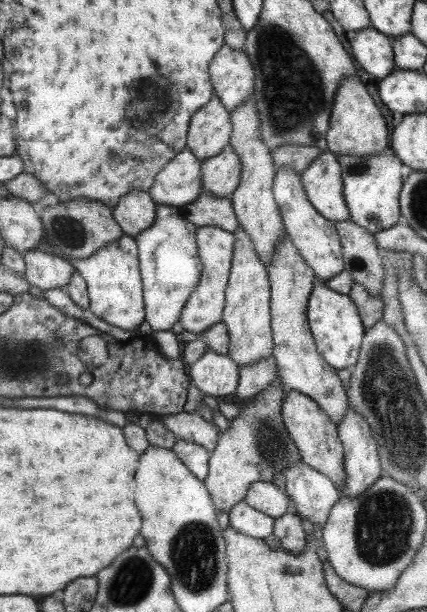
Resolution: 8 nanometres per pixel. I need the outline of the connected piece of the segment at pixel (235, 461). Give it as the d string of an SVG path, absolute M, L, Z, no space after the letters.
M282 379L273 380L261 390L240 413L229 420L227 429L219 432L219 439L210 458L210 474L204 480L216 510L229 512L240 501L244 501L251 484L259 481L270 482L276 474L302 462L299 448L291 439L283 421L285 384Z

